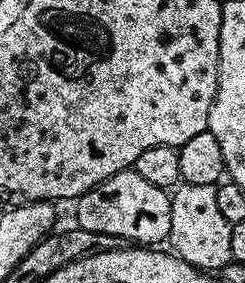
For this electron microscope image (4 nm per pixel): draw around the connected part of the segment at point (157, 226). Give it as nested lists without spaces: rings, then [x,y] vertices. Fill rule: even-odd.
[[[128,170],[105,178],[105,182],[93,186],[86,194],[78,197],[74,205],[76,206],[74,223],[98,236],[114,236],[119,242],[130,242],[135,246],[155,246],[160,243],[158,240],[163,242],[168,239],[170,204],[171,197],[164,189],[153,186],[134,170]]]

